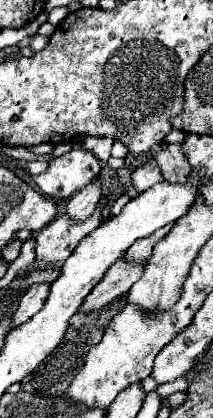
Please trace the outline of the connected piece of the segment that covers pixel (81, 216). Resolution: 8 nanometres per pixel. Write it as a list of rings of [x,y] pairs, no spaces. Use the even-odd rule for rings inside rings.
[[[94,180],[92,184],[88,184],[88,188],[78,190],[70,202],[66,204],[66,214],[76,220],[76,222],[84,222],[92,216],[92,212],[98,206],[98,200],[102,196],[102,182]]]

